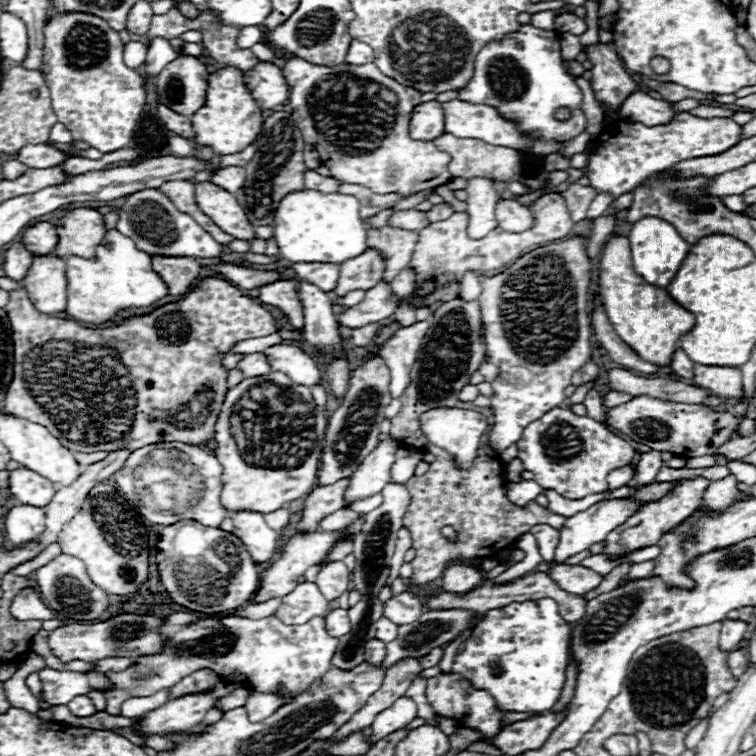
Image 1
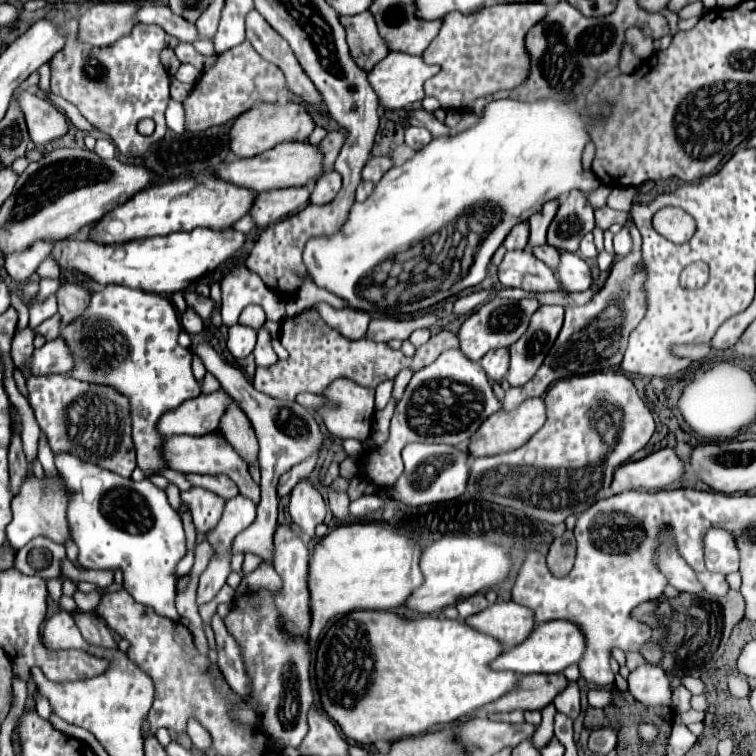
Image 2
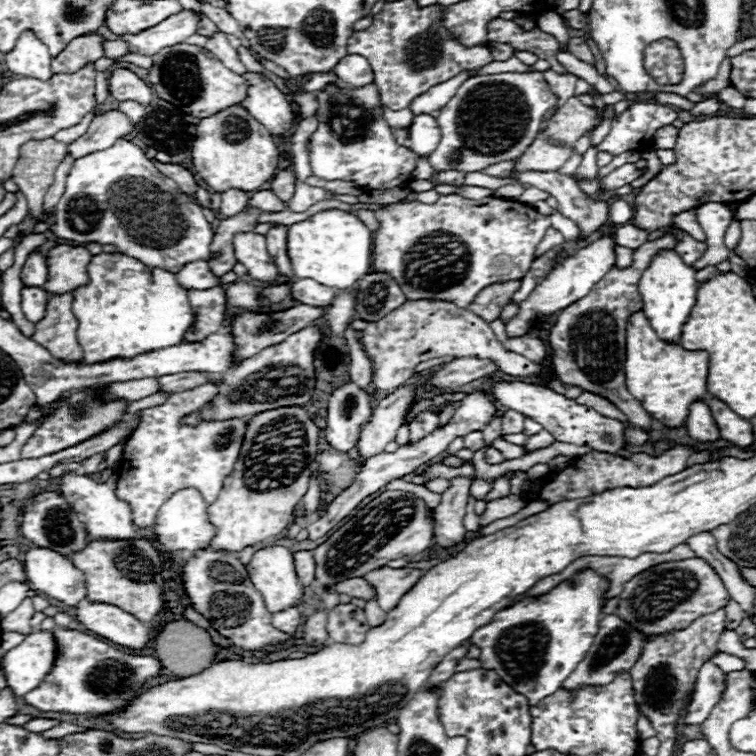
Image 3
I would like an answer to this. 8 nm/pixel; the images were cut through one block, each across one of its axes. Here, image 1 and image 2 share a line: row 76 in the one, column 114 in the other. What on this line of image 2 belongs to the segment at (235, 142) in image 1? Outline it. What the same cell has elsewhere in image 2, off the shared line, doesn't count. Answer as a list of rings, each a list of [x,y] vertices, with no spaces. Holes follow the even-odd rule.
[[[196,174],[192,178],[180,178],[174,182],[164,182],[158,186],[150,186],[136,196],[132,196],[128,202],[122,206],[116,206],[110,214],[106,214],[98,224],[90,230],[88,238],[98,242],[98,244],[124,244],[128,240],[138,240],[138,238],[150,238],[150,236],[166,236],[172,232],[190,232],[194,228],[206,228],[210,226],[212,230],[222,230],[222,226],[232,226],[236,220],[248,214],[248,210],[254,204],[254,194],[248,188],[240,186],[230,186],[230,182],[222,182],[214,178],[212,174]]]

